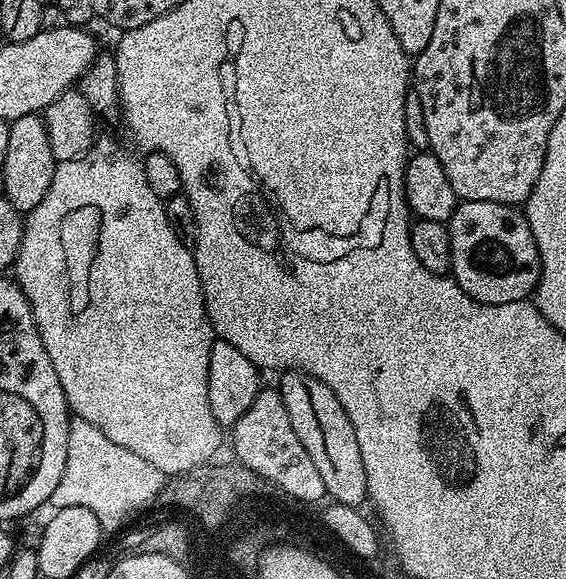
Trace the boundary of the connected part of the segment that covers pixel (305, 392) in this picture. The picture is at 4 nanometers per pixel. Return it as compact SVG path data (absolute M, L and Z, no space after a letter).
M286 369L280 377L279 392L283 407L287 407L287 415L291 418L291 427L295 427L295 435L299 435L299 443L307 447L311 463L315 463L323 478L326 494L338 505L364 506L369 495L367 471L363 471L359 439L355 439L355 427L351 427L351 419L347 419L343 403L339 403L339 399L335 399L335 391L331 391L327 383L315 379L315 375Z

